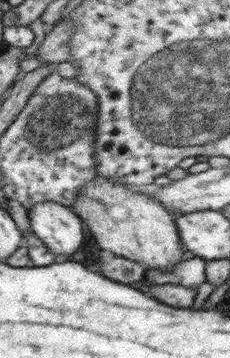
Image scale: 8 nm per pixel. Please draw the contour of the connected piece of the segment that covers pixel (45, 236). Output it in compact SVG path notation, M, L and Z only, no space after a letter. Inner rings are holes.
M41 201L28 210L32 231L54 256L65 260L81 248L84 241L82 219L70 206Z

